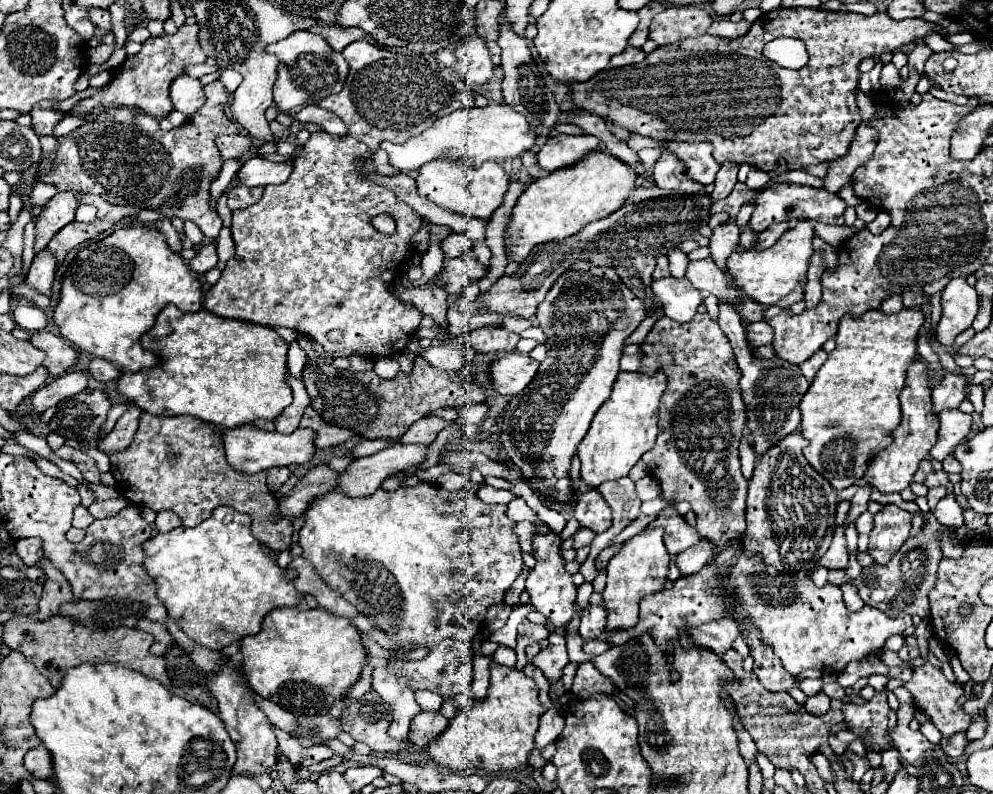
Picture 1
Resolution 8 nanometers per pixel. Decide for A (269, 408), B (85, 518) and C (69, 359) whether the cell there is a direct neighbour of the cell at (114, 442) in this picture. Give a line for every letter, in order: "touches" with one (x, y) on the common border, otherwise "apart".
A: touches (136, 405)
B: apart
C: apart

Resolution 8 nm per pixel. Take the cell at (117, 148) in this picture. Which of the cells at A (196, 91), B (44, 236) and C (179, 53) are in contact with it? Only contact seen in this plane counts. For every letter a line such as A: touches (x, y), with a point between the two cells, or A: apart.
A: touches (202, 104)
B: touches (70, 190)
C: touches (130, 108)

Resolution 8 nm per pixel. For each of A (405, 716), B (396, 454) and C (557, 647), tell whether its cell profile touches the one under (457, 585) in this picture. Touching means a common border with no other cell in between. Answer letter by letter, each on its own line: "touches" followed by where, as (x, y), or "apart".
A: touches (401, 674)
B: touches (357, 495)
C: apart

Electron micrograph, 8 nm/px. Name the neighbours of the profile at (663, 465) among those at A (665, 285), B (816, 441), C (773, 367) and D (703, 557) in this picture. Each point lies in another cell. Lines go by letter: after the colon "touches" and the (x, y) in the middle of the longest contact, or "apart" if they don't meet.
A: touches (680, 322)
B: apart
C: touches (739, 370)
D: touches (711, 542)

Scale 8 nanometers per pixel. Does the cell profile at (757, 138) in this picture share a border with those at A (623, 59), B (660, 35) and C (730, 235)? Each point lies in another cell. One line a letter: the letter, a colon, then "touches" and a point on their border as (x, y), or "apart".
A: touches (628, 65)
B: touches (682, 38)
C: apart

